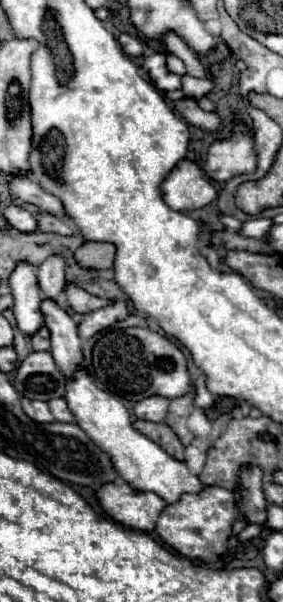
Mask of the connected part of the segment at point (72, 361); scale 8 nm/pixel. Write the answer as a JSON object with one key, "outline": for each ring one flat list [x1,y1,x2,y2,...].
{"outline":[[48,298,42,300,42,314,46,328,50,330,50,354,58,368,70,376,72,368,82,364,82,340,78,336,78,326,64,308]]}

